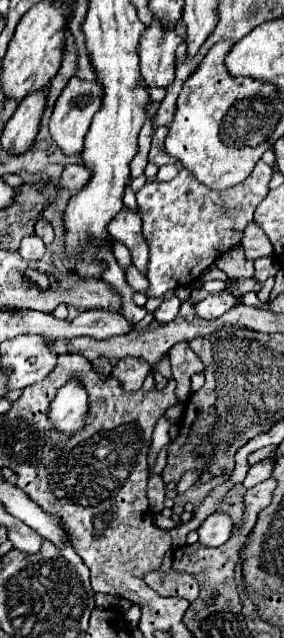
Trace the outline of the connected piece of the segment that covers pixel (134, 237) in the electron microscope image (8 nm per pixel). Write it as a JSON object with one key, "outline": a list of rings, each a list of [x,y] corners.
{"outline":[[[123,208],[109,224],[107,224],[107,232],[113,240],[121,240],[133,258],[133,264],[141,270],[141,274],[145,274],[147,268],[147,244],[143,240],[141,234],[141,220],[139,214],[131,208]]]}

